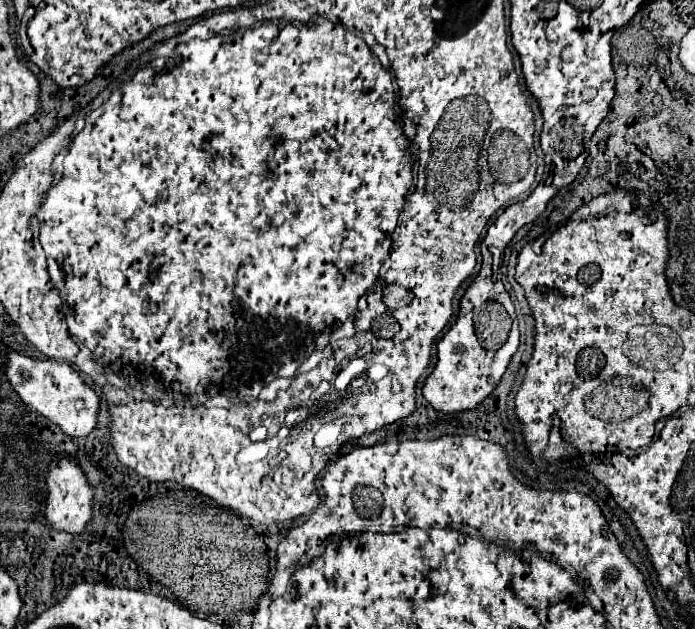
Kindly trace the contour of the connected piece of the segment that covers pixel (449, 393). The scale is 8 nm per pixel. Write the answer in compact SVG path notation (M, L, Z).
M498 293L498 303L508 311L512 317L512 329L508 333L508 339L504 345L496 351L488 351L480 345L474 327L472 327L472 317L474 315L458 315L456 323L450 327L450 331L438 341L438 363L434 371L428 375L422 393L426 401L440 413L454 413L454 411L466 411L474 409L488 393L492 393L504 375L510 357L516 353L518 343L520 343L520 333L518 333L518 319L514 313L514 305L506 293Z

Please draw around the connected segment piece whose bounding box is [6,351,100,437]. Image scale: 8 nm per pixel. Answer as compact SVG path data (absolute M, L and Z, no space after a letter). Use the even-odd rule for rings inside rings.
M8 351L6 377L26 407L38 411L40 415L56 423L66 435L86 437L94 429L100 403L98 395L88 385L82 383L82 379L70 365L58 361L36 361L16 351Z

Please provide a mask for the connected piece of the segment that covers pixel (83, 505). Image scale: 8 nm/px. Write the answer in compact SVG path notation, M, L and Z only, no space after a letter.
M58 461L46 479L48 485L48 503L46 503L46 519L54 525L54 529L68 531L68 533L82 533L84 525L90 521L92 515L92 491L86 483L84 473L76 465L76 461Z

